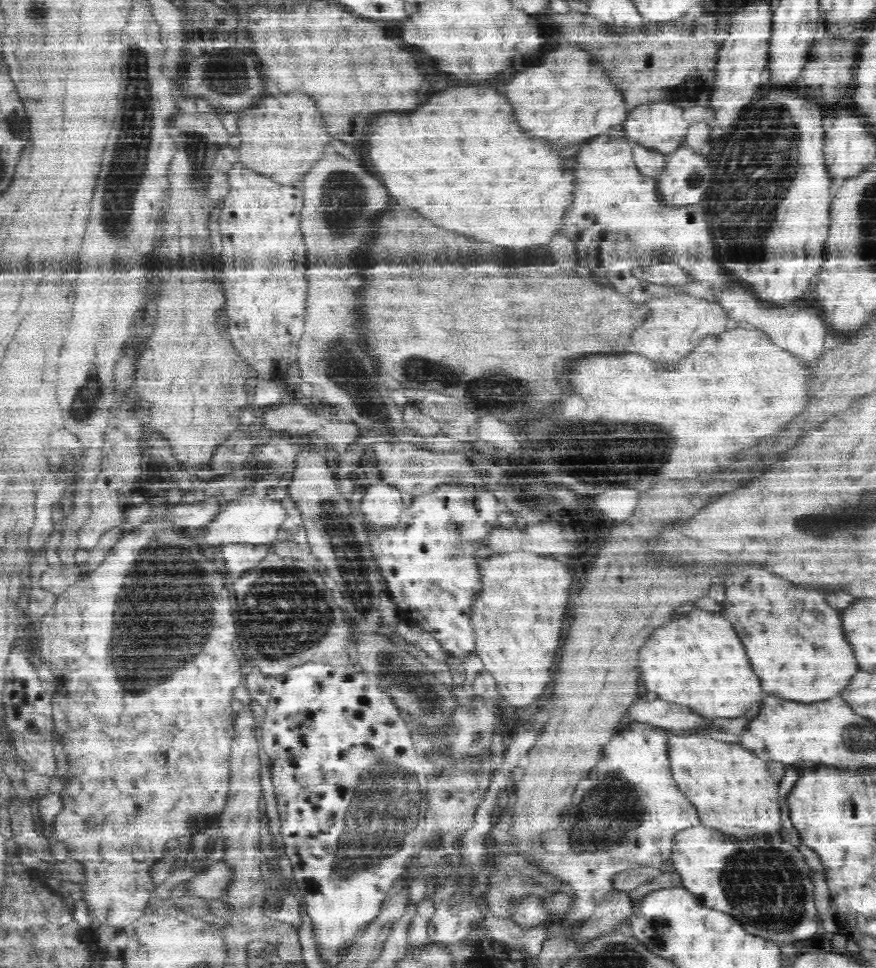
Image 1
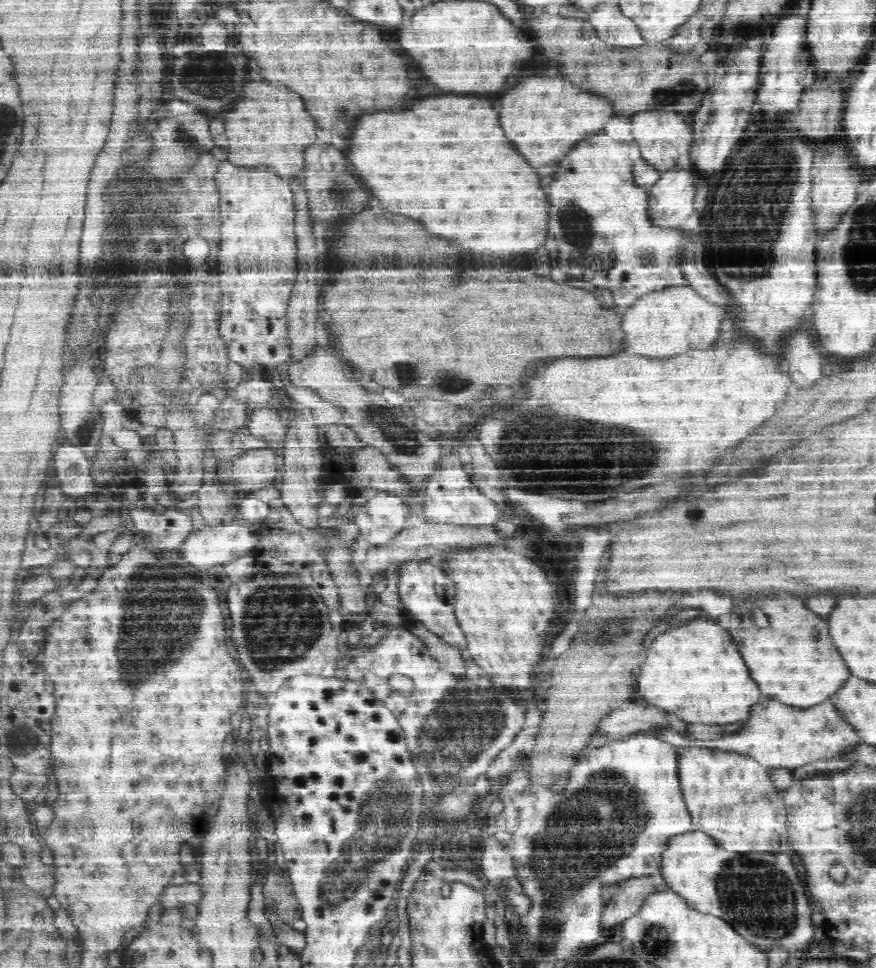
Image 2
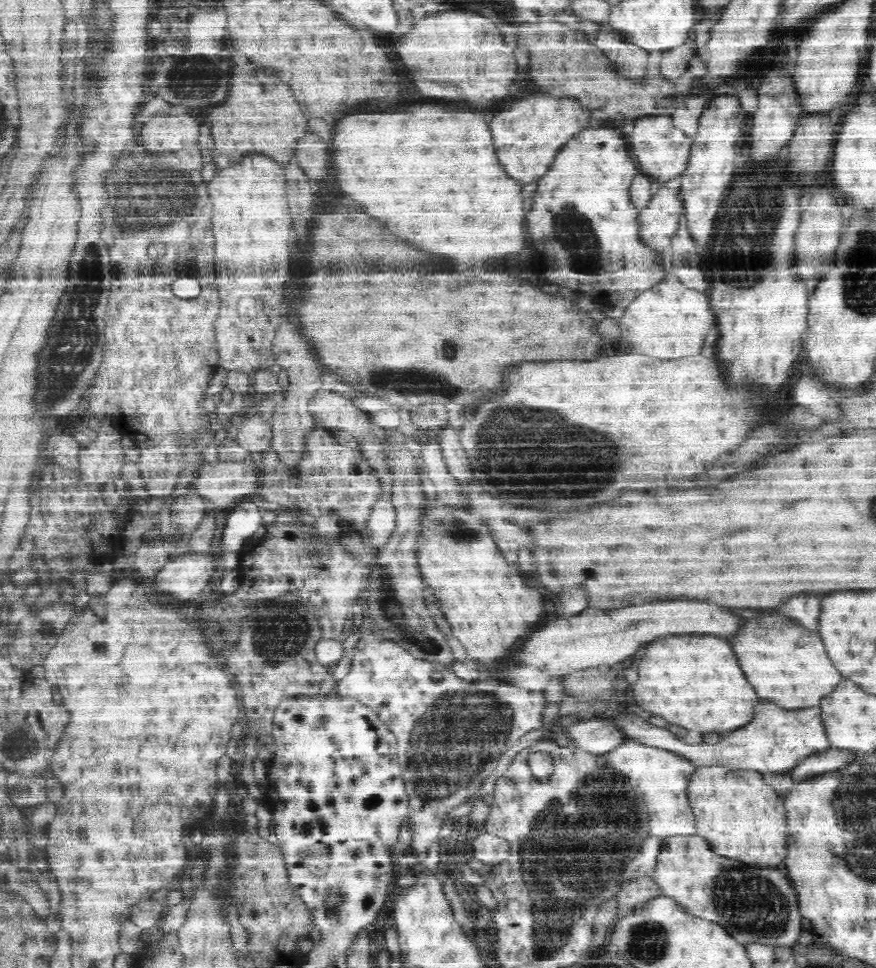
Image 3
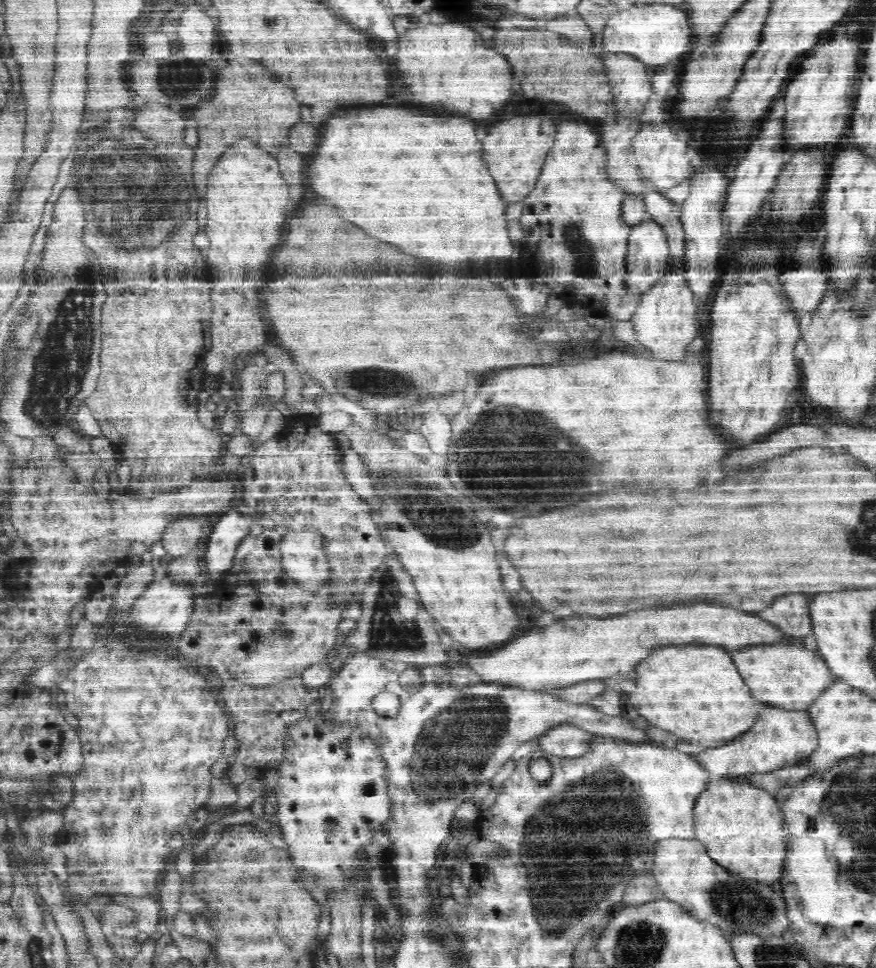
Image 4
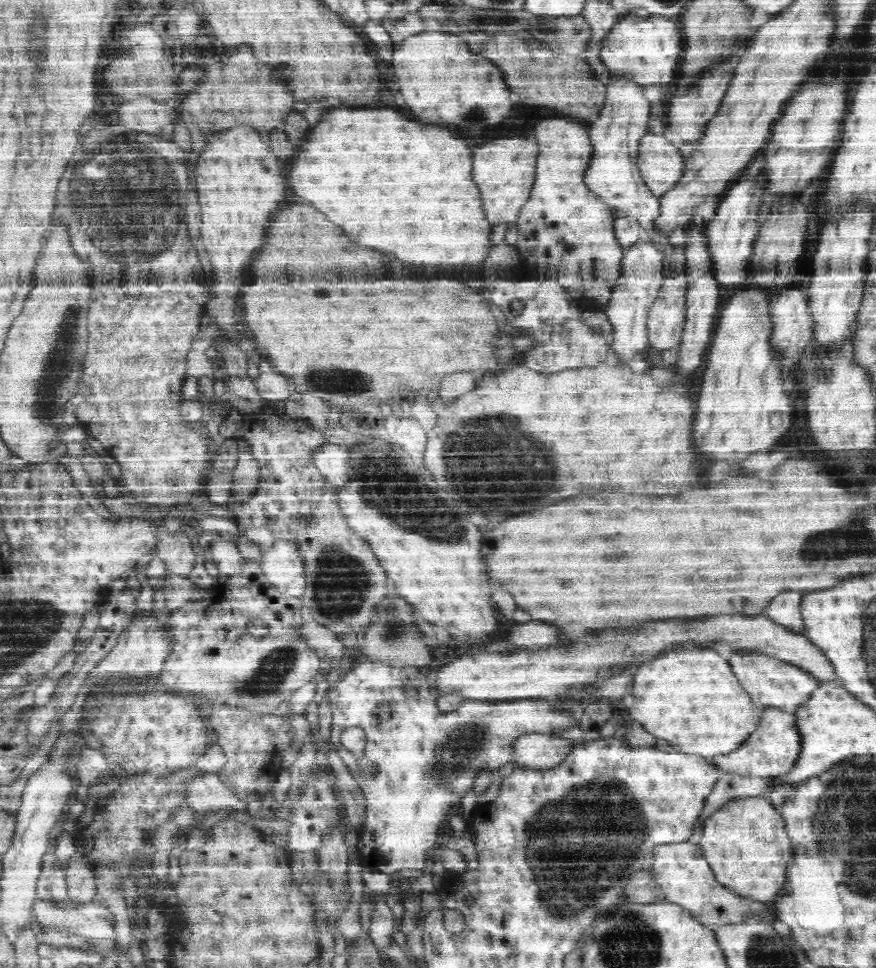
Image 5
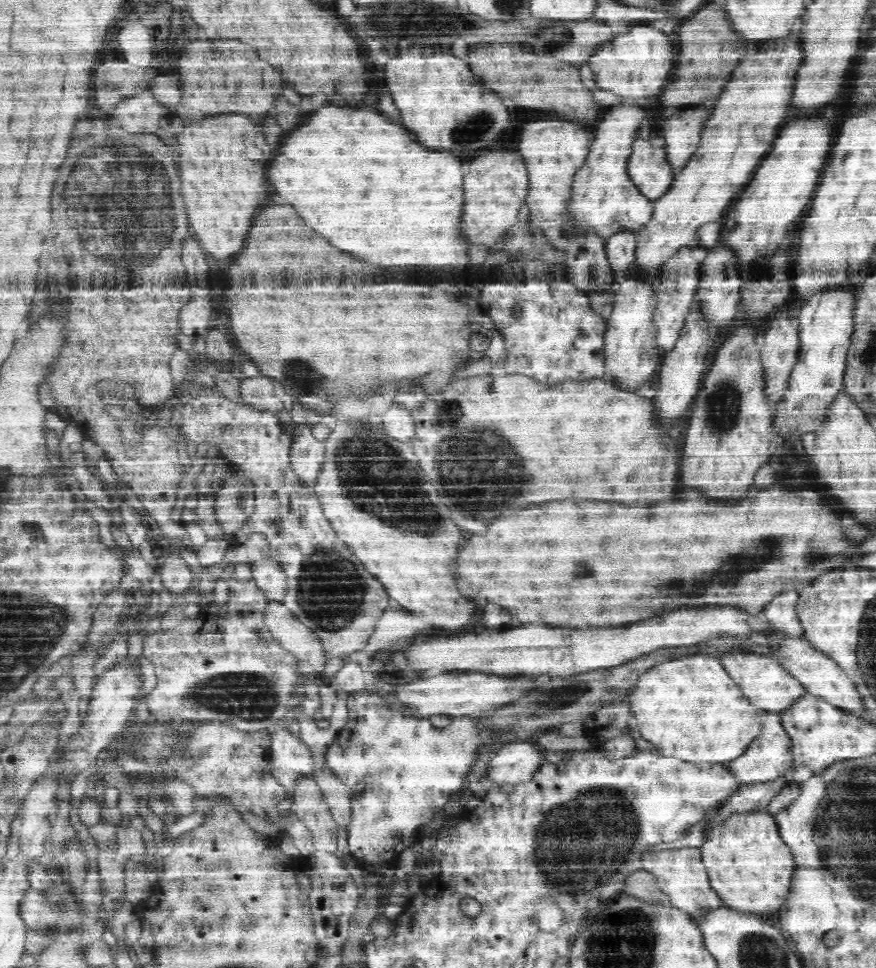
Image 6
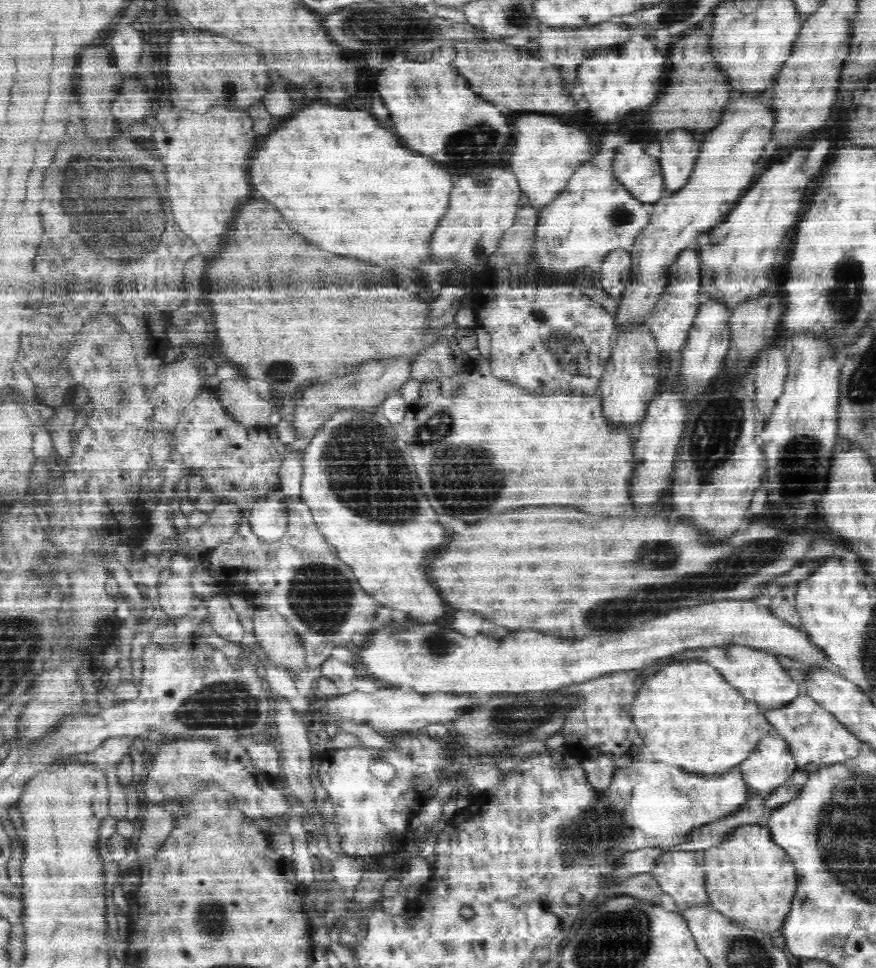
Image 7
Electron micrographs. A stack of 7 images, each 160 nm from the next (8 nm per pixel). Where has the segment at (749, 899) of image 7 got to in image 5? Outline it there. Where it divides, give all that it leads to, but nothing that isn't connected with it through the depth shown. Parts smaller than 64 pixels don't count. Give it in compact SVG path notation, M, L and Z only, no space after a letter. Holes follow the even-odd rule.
M736 796L704 816L701 826L699 846L722 884L742 897L766 902L776 898L787 880L786 864L792 859L792 840L788 837L783 816L768 796Z

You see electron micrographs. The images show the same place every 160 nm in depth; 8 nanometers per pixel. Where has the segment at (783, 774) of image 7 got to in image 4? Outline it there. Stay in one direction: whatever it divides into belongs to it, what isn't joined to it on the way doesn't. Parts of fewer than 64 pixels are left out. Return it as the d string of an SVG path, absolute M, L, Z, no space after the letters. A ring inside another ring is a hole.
M768 706L764 712L760 712L756 724L750 730L690 757L702 764L704 770L708 770L709 778L716 780L725 776L751 776L789 767L808 759L818 746L820 742L816 725L806 710L780 710Z

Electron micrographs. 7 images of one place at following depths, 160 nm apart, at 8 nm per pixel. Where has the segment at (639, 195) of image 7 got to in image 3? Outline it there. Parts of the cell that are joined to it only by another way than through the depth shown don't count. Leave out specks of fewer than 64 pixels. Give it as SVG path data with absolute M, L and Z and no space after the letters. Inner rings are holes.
M646 115L635 120L636 124L628 140L640 171L652 178L657 176L660 180L670 180L681 175L688 164L693 137L686 136L682 130L676 128L671 115Z

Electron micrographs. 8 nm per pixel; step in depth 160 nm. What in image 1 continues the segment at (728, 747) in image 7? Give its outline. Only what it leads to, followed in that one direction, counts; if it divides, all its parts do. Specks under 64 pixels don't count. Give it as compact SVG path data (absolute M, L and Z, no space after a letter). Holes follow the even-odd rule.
M700 608L684 616L678 616L666 626L658 626L652 632L652 636L640 648L640 670L648 690L656 692L666 702L678 702L690 706L704 716L740 716L740 712L748 712L748 708L752 708L752 704L756 704L756 700L762 694L760 680L752 670L752 664L746 656L746 650L734 626L722 614L700 610Z

